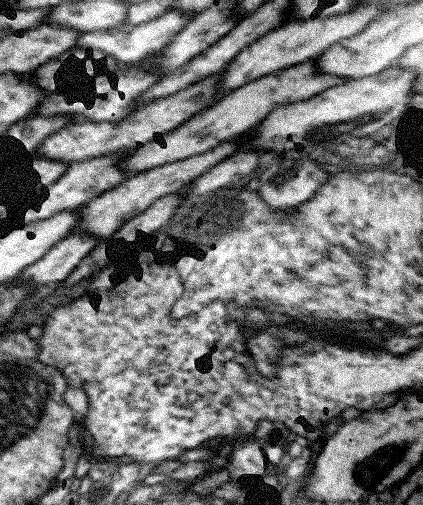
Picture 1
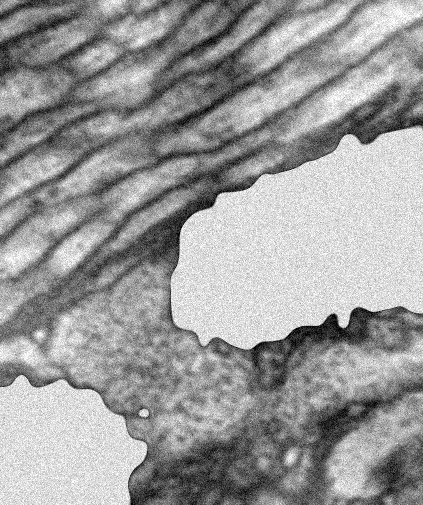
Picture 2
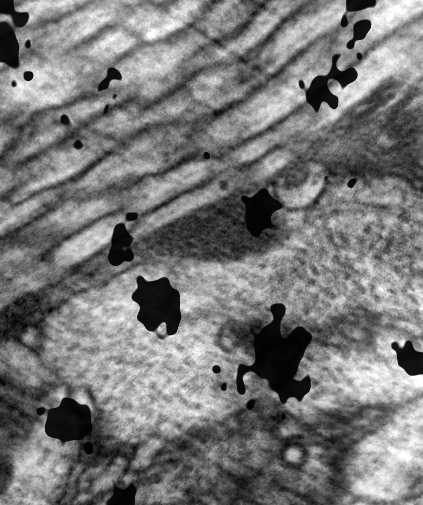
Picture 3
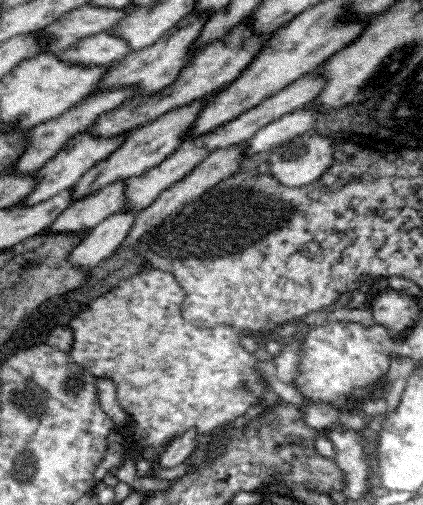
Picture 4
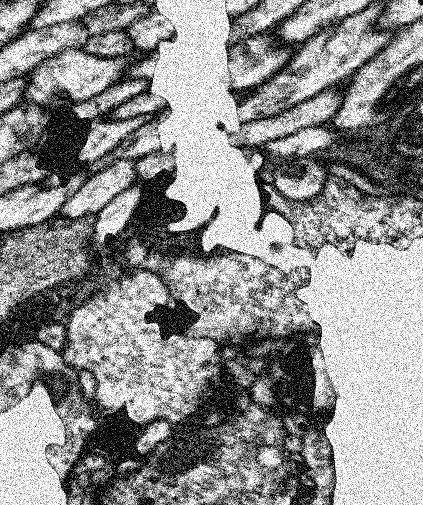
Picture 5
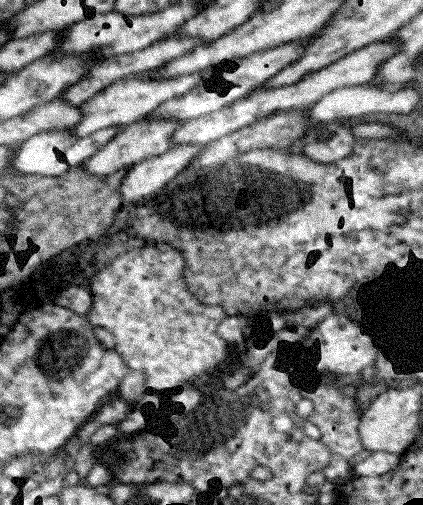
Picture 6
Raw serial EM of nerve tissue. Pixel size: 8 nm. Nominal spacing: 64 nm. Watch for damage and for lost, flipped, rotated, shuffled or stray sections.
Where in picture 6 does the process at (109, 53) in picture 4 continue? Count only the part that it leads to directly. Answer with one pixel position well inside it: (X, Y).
(148, 1)

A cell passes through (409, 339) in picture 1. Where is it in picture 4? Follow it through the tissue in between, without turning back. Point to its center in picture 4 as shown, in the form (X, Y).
(389, 308)

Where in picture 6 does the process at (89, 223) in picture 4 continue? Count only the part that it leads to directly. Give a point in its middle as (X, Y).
(138, 142)

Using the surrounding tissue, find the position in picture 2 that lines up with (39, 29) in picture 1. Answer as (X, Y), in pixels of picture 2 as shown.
(55, 26)

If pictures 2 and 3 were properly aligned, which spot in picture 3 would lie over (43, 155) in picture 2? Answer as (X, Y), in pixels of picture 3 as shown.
(53, 156)

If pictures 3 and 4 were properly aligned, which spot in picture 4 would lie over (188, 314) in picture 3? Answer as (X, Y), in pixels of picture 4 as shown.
(207, 320)

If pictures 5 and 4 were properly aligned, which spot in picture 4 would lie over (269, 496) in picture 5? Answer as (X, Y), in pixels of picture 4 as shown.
(296, 480)

